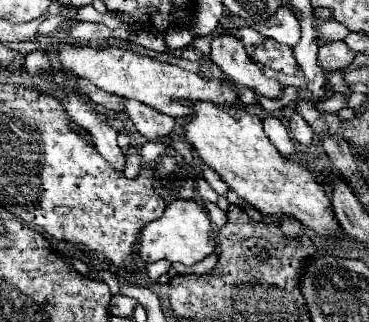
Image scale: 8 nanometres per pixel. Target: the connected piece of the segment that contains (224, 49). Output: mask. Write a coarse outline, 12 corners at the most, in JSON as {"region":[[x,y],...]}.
{"region":[[214,35],[210,61],[230,81],[280,99],[282,83],[248,61],[232,35]]}

